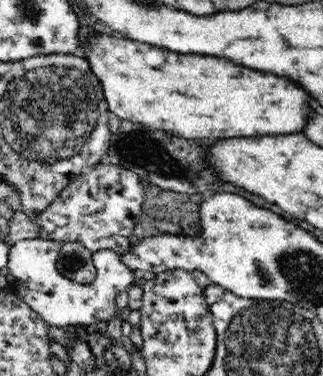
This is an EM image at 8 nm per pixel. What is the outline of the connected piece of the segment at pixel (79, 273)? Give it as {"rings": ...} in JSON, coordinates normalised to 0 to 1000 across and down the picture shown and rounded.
{"rings":[[[207,644],[176,686],[176,721],[232,753],[282,755],[297,742],[297,713],[282,691],[285,670],[241,644]]]}

